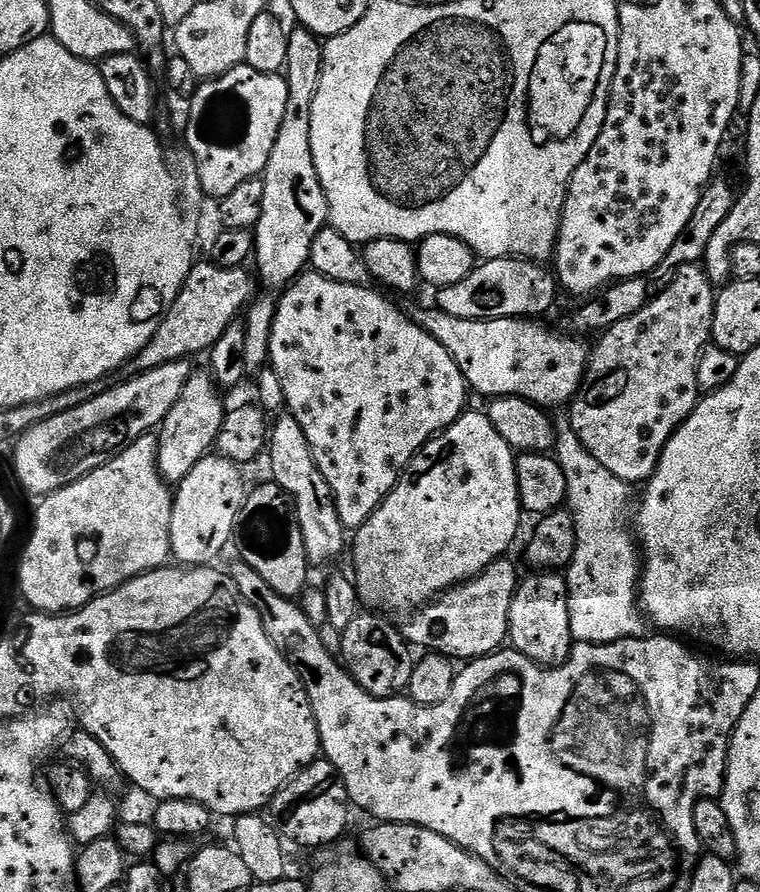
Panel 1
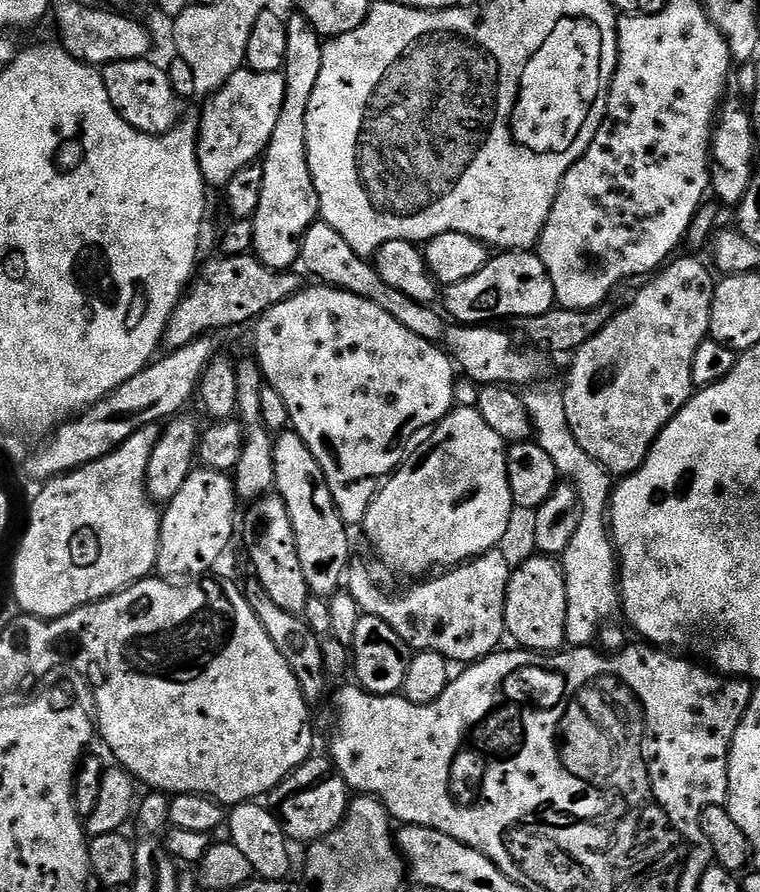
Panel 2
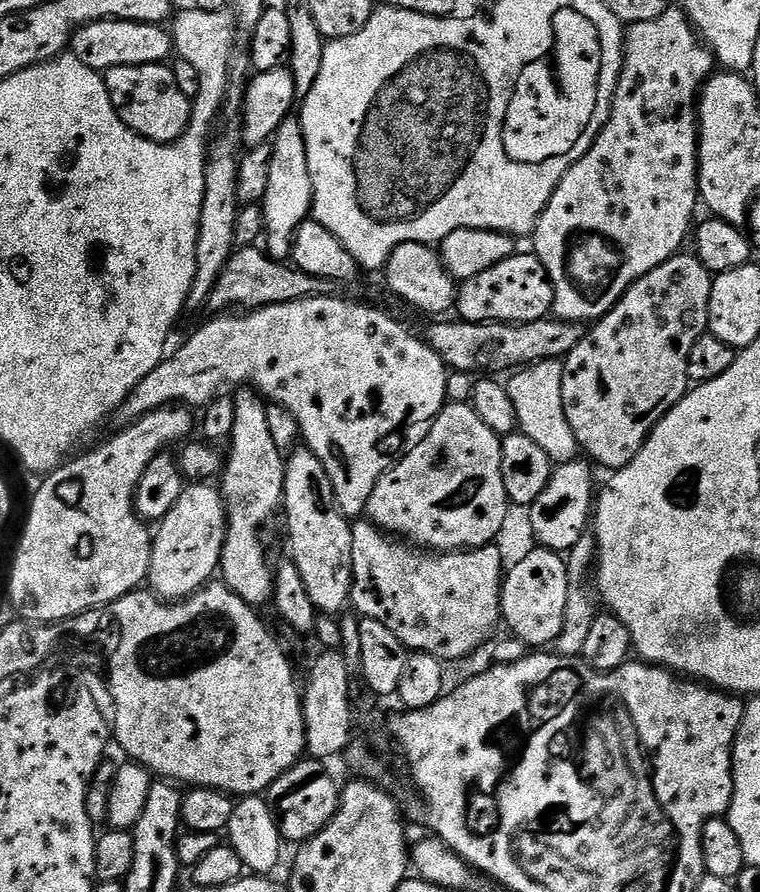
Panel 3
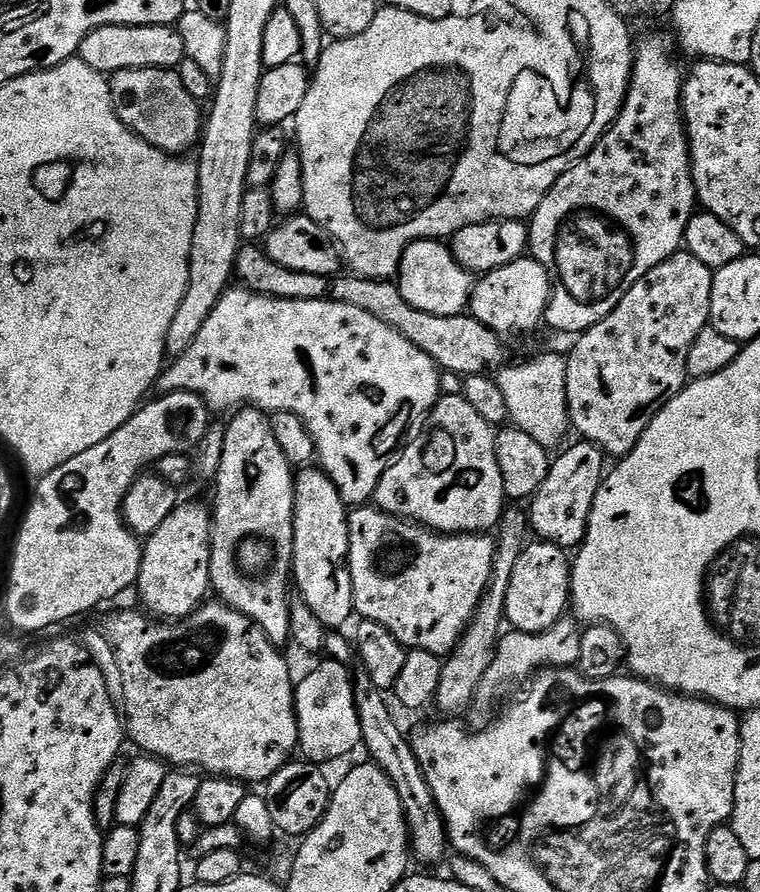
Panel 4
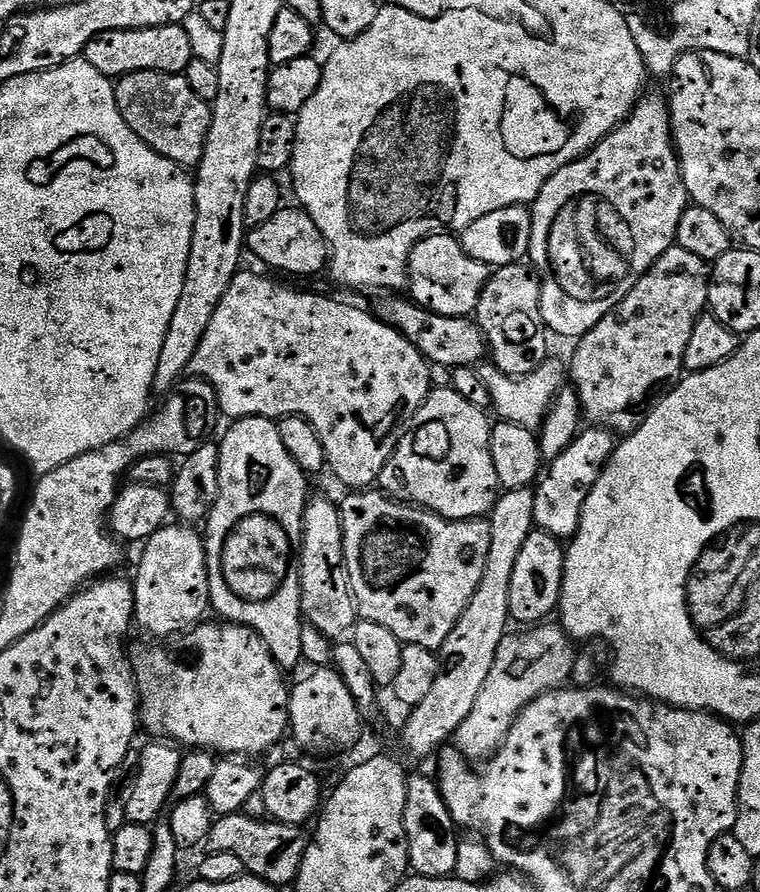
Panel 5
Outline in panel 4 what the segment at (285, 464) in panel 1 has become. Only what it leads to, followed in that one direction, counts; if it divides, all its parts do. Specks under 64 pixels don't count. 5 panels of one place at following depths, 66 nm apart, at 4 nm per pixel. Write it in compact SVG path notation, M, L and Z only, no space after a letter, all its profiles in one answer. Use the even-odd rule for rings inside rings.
M309 466L299 469L294 476L294 554L292 578L299 599L314 610L318 622L329 630L340 630L348 619L353 619L352 579L348 565L348 514L344 499L323 468Z

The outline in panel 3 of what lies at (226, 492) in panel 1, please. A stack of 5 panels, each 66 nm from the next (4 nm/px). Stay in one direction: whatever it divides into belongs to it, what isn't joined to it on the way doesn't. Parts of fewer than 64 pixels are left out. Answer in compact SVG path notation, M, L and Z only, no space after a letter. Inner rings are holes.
M208 482L189 483L185 487L182 498L178 498L178 502L174 502L174 510L170 510L170 514L166 514L166 518L162 518L155 525L152 557L146 584L162 600L169 602L187 600L217 575L228 533L228 512L224 508L223 491L219 487L212 487L216 486Z

